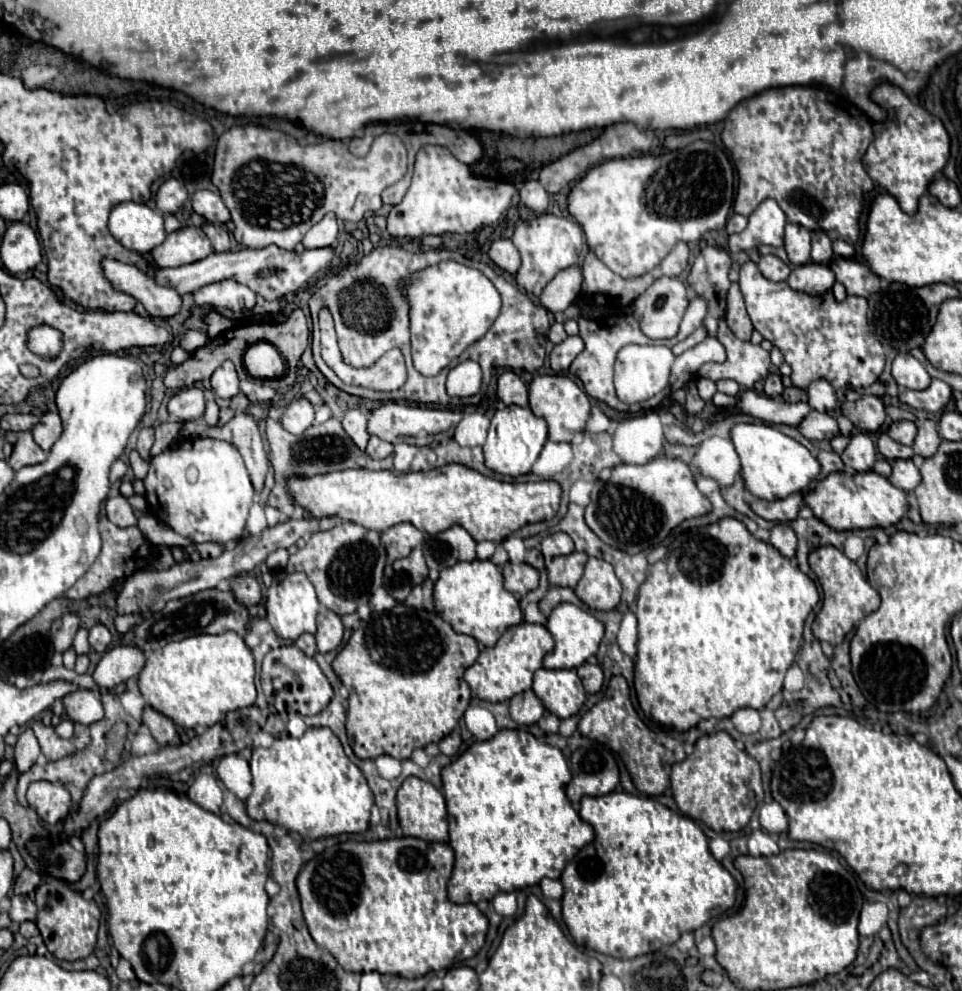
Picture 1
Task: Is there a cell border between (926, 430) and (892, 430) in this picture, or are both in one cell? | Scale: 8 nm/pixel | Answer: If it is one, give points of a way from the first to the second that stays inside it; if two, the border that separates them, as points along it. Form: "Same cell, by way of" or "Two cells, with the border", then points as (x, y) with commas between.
Two cells, with the border (912, 446), (917, 434), (917, 422)

